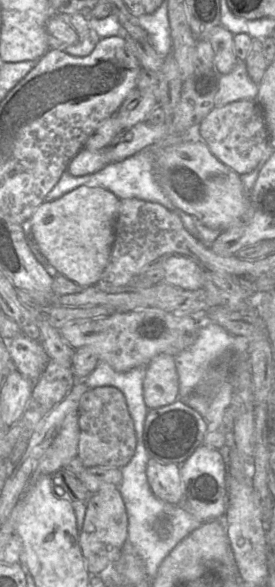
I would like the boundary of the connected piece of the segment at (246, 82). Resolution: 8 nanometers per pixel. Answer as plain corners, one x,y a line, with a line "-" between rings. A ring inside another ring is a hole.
238,61
234,69
219,77
215,107
223,107
238,100
257,100
259,85
248,75
245,61

